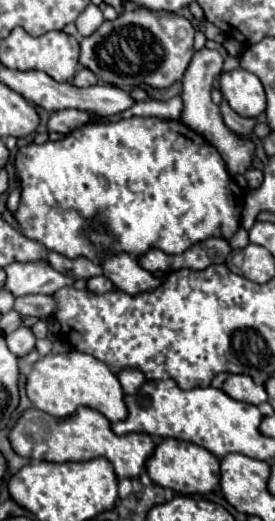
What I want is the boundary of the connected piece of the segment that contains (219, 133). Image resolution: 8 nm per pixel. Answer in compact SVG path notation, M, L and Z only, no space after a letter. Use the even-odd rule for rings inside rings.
M201 49L195 53L193 61L189 63L185 77L183 77L183 113L181 113L181 121L185 125L189 125L191 129L199 131L217 151L219 155L223 155L223 161L229 169L230 175L244 174L253 157L255 157L255 143L249 139L241 139L237 133L233 133L225 123L223 117L219 115L219 107L211 101L211 85L215 81L215 77L221 73L223 69L223 61L225 57L219 51L211 51L211 49Z

